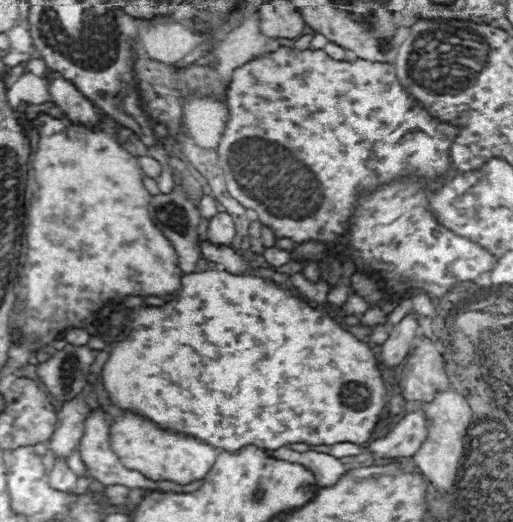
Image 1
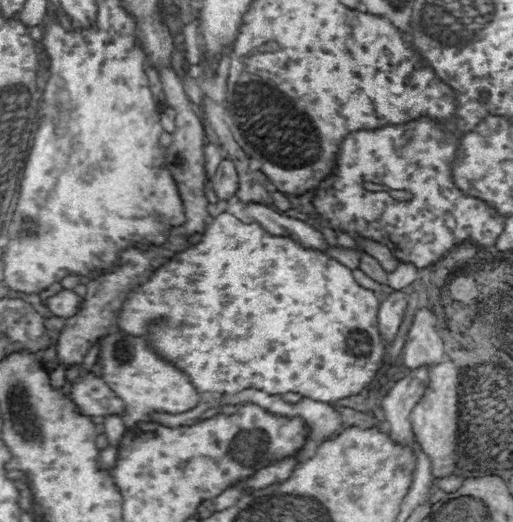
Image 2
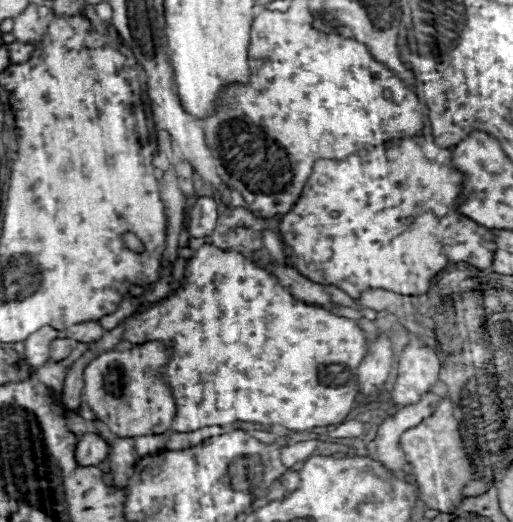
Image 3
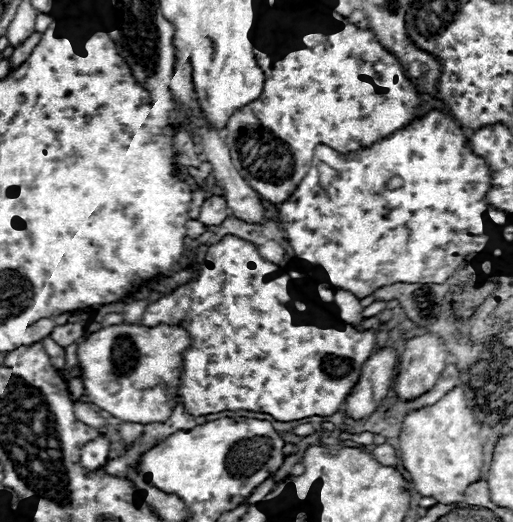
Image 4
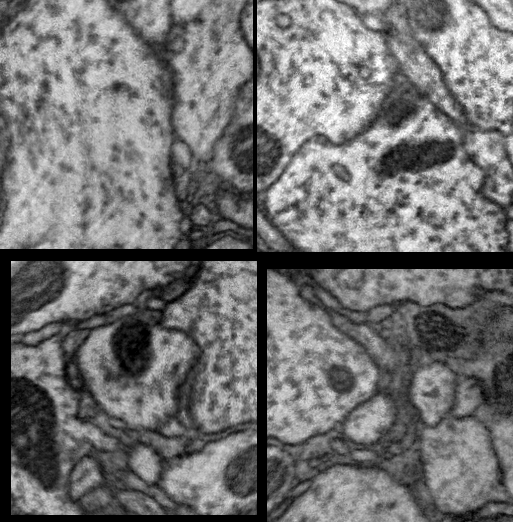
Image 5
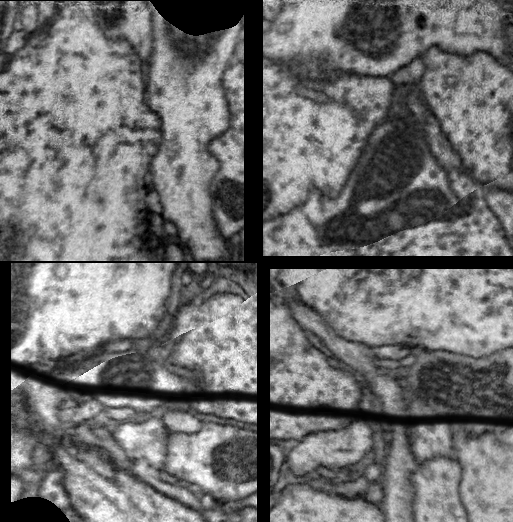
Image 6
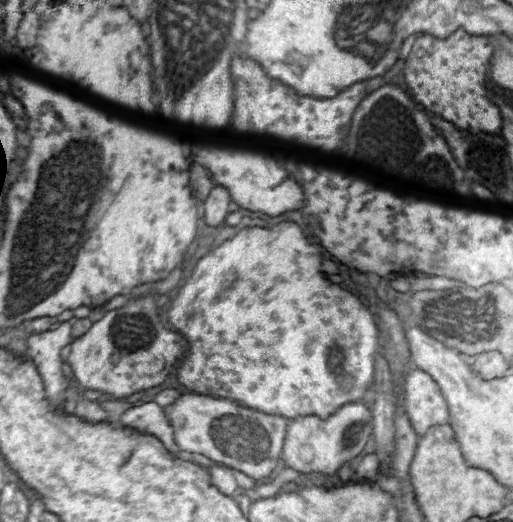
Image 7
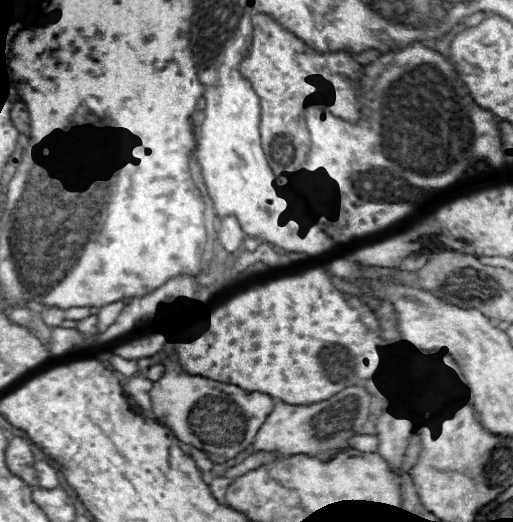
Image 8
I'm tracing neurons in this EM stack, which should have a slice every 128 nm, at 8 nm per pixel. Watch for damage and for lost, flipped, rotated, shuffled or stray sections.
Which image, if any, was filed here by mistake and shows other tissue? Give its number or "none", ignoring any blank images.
none

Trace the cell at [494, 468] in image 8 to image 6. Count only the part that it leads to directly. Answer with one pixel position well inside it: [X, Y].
[440, 516]

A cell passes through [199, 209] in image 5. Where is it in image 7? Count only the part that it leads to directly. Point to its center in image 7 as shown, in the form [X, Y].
[217, 205]

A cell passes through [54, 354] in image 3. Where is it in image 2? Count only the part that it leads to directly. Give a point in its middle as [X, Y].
[63, 305]

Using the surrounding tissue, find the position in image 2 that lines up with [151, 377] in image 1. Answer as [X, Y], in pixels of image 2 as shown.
[154, 316]

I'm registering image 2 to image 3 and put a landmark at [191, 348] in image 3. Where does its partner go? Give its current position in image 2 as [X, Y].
[216, 317]

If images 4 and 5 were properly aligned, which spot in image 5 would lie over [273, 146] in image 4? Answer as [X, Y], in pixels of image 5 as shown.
[261, 139]

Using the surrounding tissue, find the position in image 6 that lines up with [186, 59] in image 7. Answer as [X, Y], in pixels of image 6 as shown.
[179, 79]

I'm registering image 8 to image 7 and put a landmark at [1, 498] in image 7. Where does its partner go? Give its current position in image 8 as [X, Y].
[10, 441]

